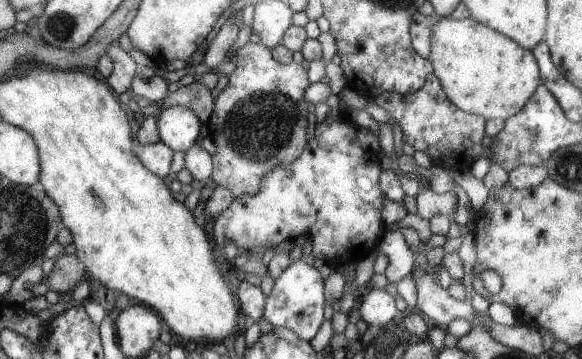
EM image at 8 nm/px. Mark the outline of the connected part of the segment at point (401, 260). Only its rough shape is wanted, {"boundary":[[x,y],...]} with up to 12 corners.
{"boundary":[[400,228],[386,232],[388,266],[384,276],[392,289],[411,272],[414,252]]}

